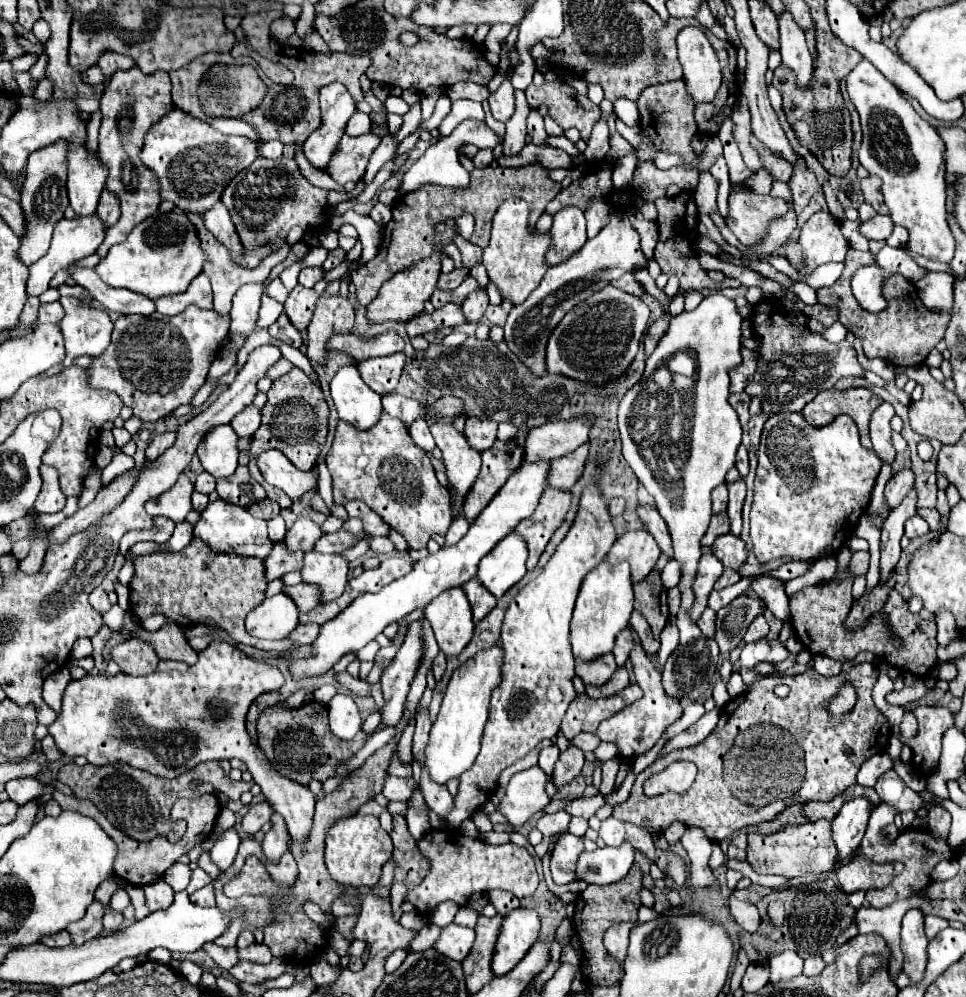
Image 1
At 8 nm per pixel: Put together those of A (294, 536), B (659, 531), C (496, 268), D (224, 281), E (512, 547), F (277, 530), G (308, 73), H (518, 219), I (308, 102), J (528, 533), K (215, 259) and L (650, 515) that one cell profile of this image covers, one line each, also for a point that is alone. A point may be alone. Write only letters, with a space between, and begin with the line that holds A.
A
B L
C H
D K
E
F
G I
J

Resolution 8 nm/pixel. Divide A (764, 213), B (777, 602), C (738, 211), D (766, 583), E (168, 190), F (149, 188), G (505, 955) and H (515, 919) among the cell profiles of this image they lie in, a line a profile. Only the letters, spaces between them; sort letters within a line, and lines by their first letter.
A C
B D
E
F
G H

